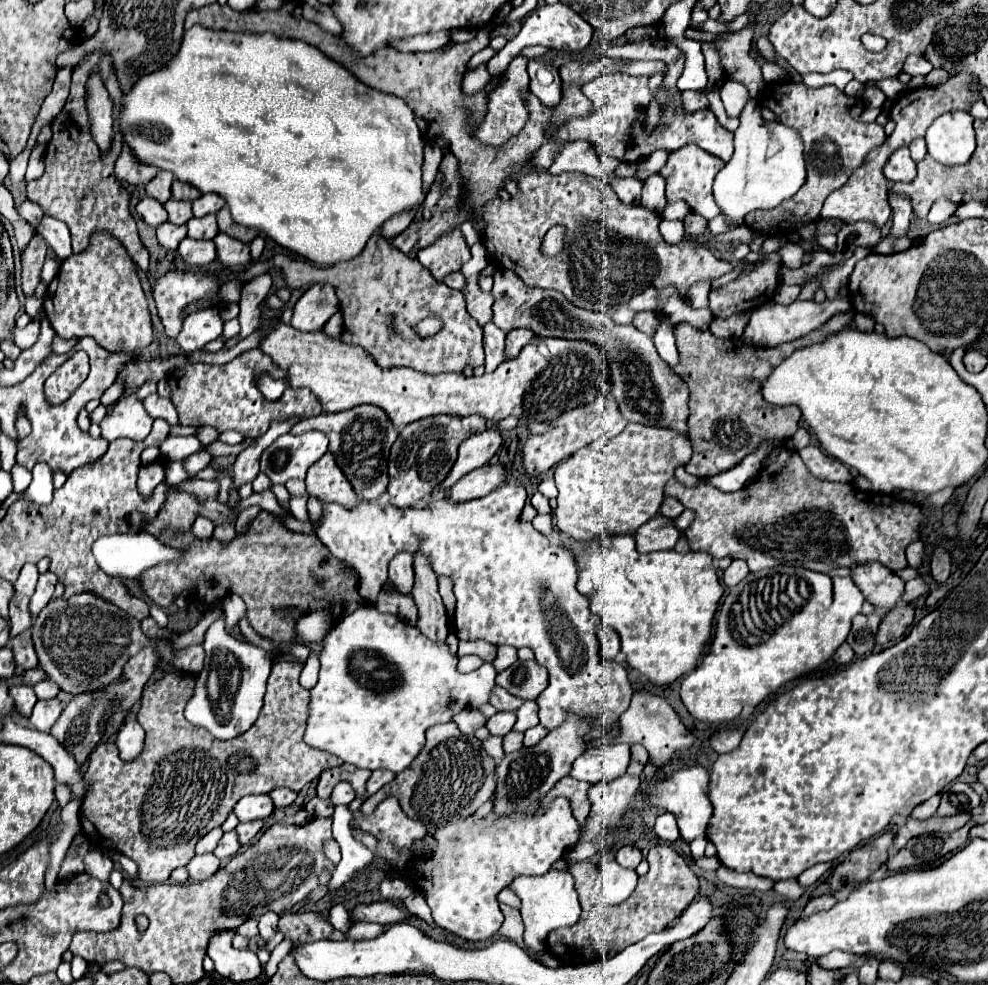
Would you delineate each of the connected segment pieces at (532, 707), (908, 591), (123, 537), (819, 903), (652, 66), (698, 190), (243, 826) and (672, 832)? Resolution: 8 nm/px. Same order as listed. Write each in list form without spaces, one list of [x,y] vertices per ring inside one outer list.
[[[525,701],[525,703],[519,707],[519,711],[517,711],[517,723],[515,723],[513,729],[523,733],[523,731],[527,731],[529,727],[537,725],[537,723],[539,723],[537,711],[539,711],[539,707],[537,707],[535,701]]]
[[[917,577],[917,579],[911,579],[911,581],[905,583],[905,593],[903,593],[902,600],[909,603],[909,601],[913,601],[919,595],[925,595],[925,593],[927,593],[927,585],[921,577]]]
[[[119,533],[119,535],[105,535],[101,539],[97,539],[97,543],[93,543],[93,555],[99,563],[99,567],[111,575],[117,577],[121,581],[125,579],[133,579],[137,575],[141,575],[141,571],[161,563],[161,561],[173,561],[173,559],[181,559],[181,549],[171,549],[165,547],[157,537],[149,535],[149,533]]]
[[[833,895],[813,897],[813,899],[809,899],[809,903],[805,905],[803,913],[805,913],[805,915],[811,915],[811,913],[817,913],[817,911],[825,911],[825,909],[831,909],[835,903],[837,903],[837,899],[835,899]]]
[[[625,61],[623,65],[617,65],[617,69],[627,75],[655,75],[667,67],[661,61]]]
[[[685,147],[681,151],[675,151],[673,155],[667,157],[665,167],[661,169],[661,175],[665,177],[667,183],[667,199],[683,199],[691,207],[691,211],[703,215],[705,219],[713,219],[715,215],[719,215],[719,211],[717,205],[713,203],[711,185],[715,175],[721,171],[721,167],[725,167],[721,159],[705,151],[699,151],[697,147]]]
[[[261,819],[247,821],[247,823],[239,823],[237,825],[237,835],[239,835],[241,845],[249,845],[255,839],[255,835],[263,829],[263,825],[265,825],[265,821],[261,821]]]
[[[665,813],[665,815],[659,815],[657,817],[657,823],[655,823],[655,833],[657,837],[665,839],[665,841],[677,841],[679,839],[679,827],[677,821],[673,819],[673,815]]]

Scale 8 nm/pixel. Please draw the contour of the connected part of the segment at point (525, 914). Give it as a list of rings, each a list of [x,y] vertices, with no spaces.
[[[551,869],[545,875],[539,877],[521,877],[511,883],[511,889],[521,897],[521,919],[525,925],[523,943],[533,953],[547,953],[547,935],[559,927],[575,925],[581,913],[577,891],[575,891],[575,879],[569,873],[569,869],[559,871]]]

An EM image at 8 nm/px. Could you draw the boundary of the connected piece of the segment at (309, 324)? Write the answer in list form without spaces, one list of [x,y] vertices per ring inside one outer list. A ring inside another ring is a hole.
[[[317,283],[303,293],[293,307],[291,325],[299,331],[321,331],[323,325],[339,311],[339,299],[333,287]]]

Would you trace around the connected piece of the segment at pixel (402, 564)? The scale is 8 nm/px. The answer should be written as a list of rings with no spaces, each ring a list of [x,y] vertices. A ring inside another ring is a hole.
[[[397,555],[397,559],[393,559],[393,563],[389,565],[389,581],[395,585],[395,589],[403,595],[413,593],[413,585],[415,585],[415,573],[413,573],[413,557],[411,555]]]

